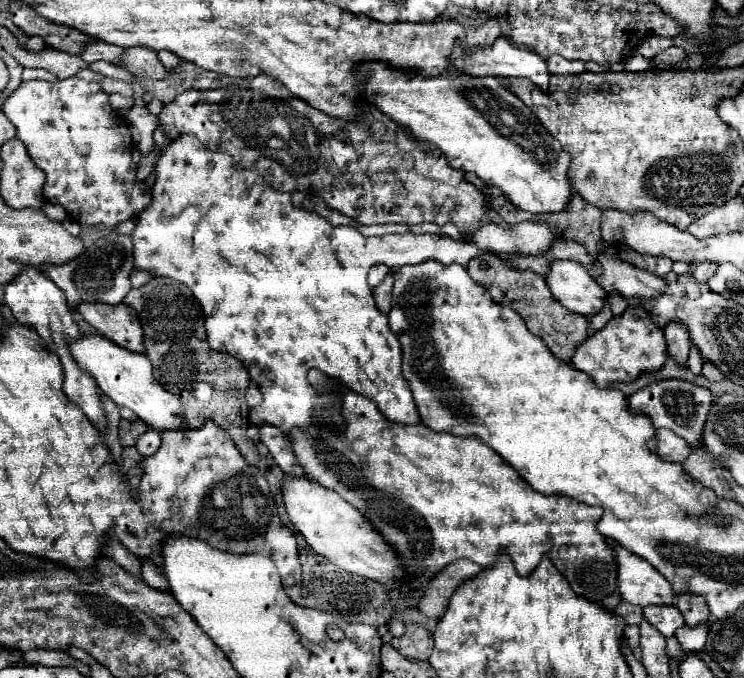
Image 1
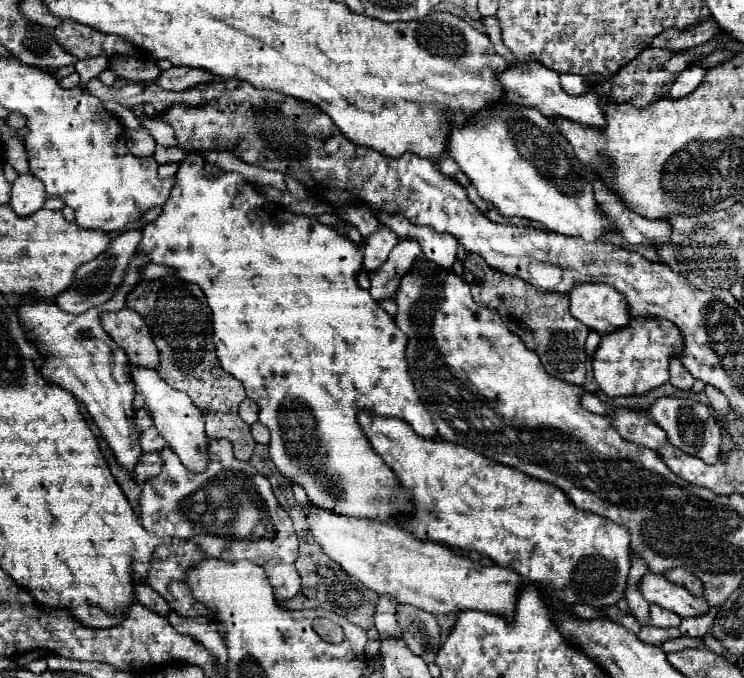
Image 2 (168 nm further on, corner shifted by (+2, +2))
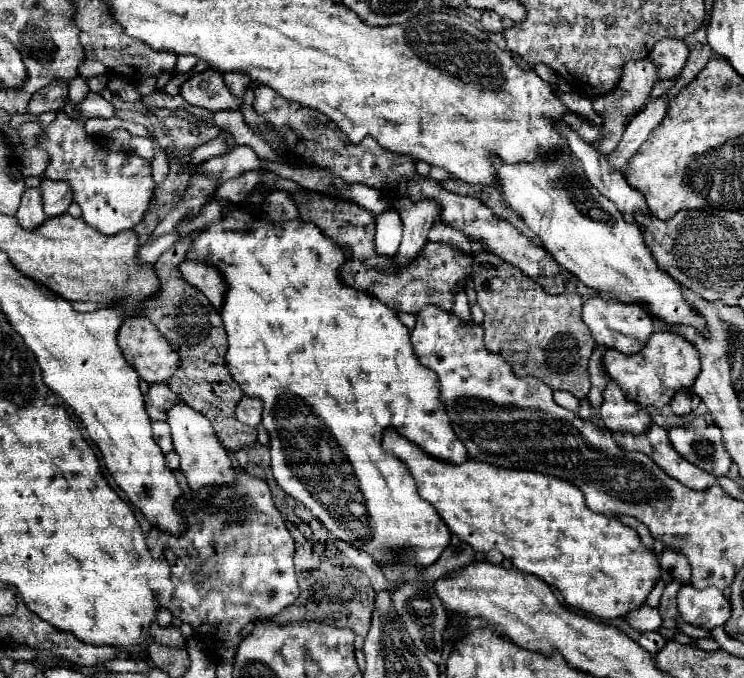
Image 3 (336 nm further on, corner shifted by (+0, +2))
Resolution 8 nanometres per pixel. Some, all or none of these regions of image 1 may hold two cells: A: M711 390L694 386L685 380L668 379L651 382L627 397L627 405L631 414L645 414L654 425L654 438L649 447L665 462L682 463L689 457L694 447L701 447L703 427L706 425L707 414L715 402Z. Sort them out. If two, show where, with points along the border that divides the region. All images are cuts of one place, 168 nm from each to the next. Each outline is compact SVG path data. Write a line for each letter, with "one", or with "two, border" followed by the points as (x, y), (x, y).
A: two, border (655, 429), (667, 428), (673, 431), (692, 448)

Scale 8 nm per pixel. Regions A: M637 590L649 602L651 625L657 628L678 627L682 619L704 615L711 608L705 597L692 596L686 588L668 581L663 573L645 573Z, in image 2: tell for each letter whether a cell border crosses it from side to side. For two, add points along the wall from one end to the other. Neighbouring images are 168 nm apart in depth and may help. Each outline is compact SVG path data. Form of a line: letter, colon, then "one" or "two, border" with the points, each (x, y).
A: two, border (649, 604), (655, 603), (682, 618)

